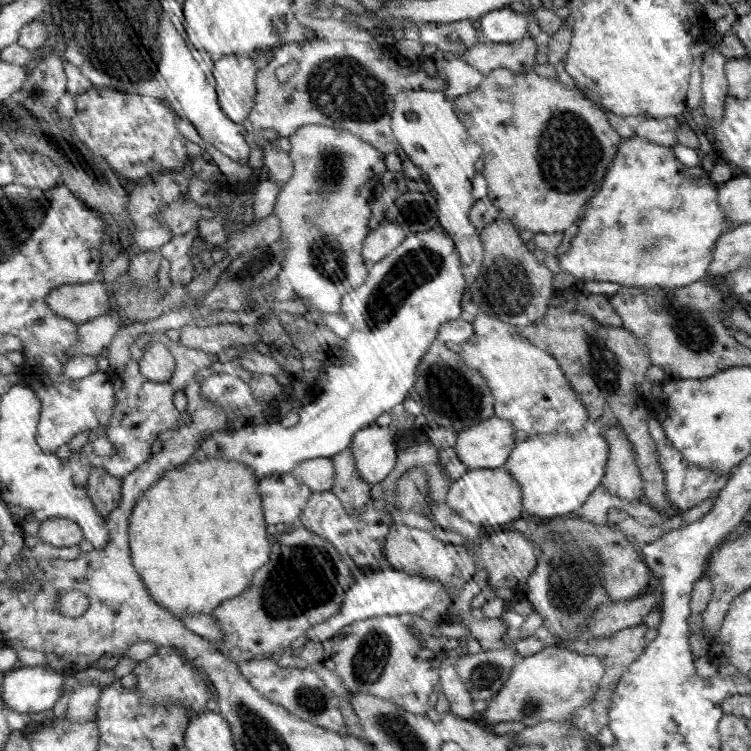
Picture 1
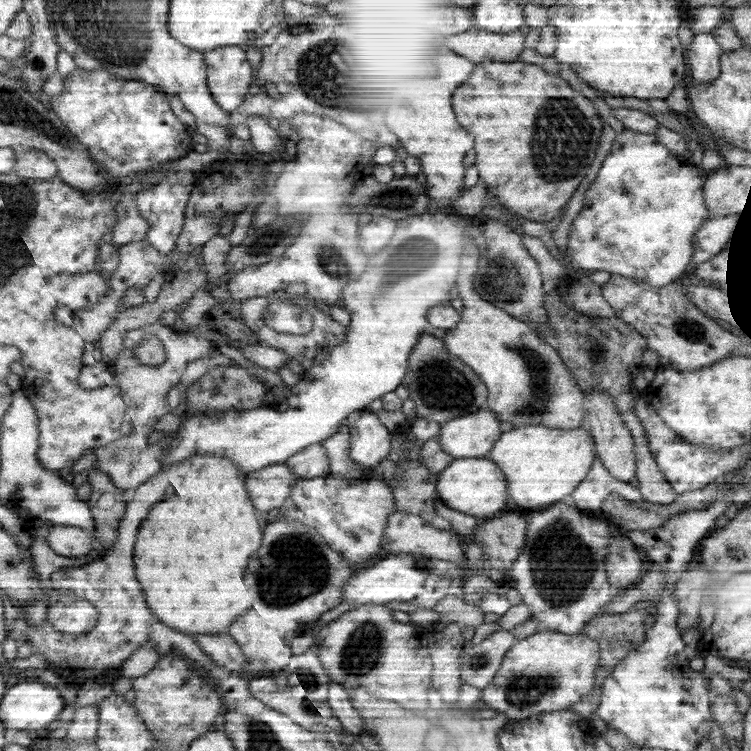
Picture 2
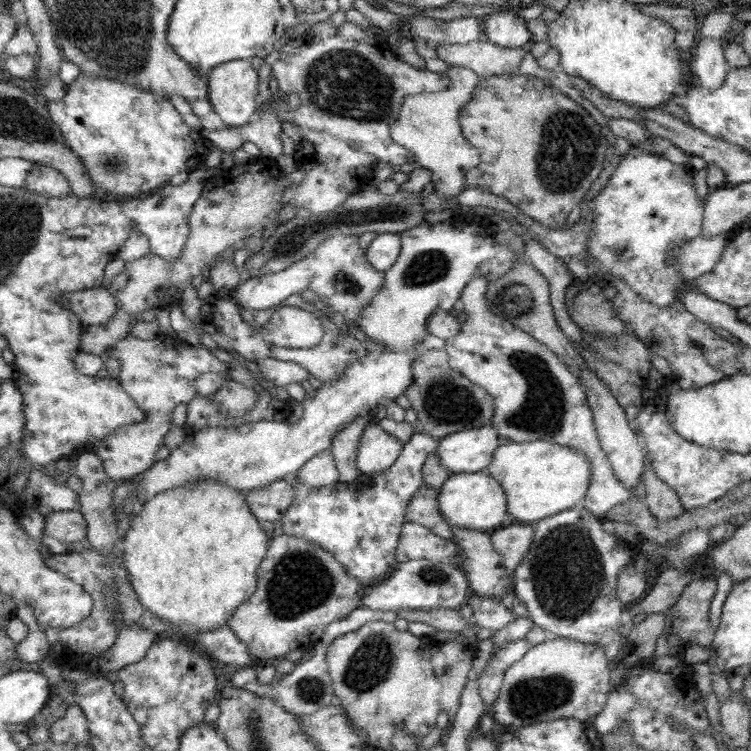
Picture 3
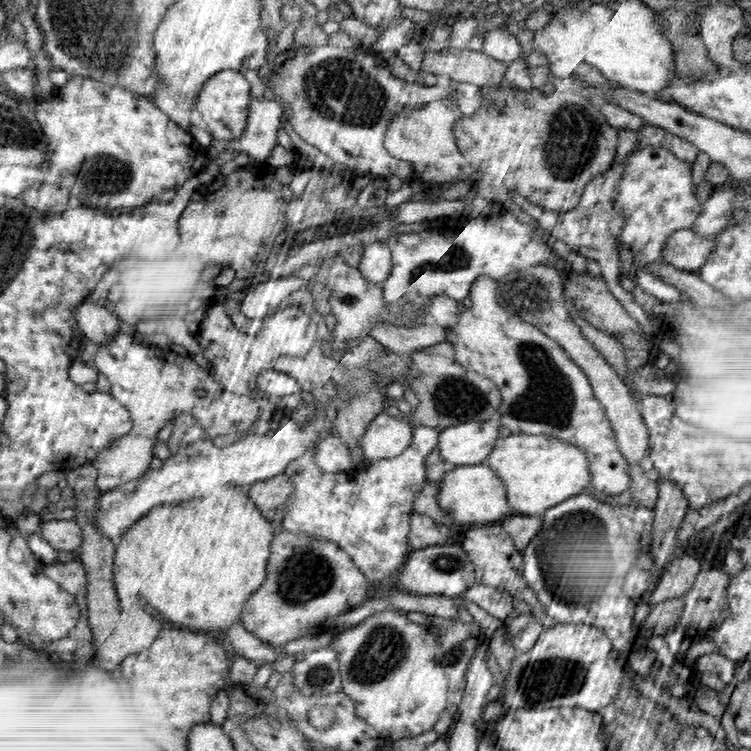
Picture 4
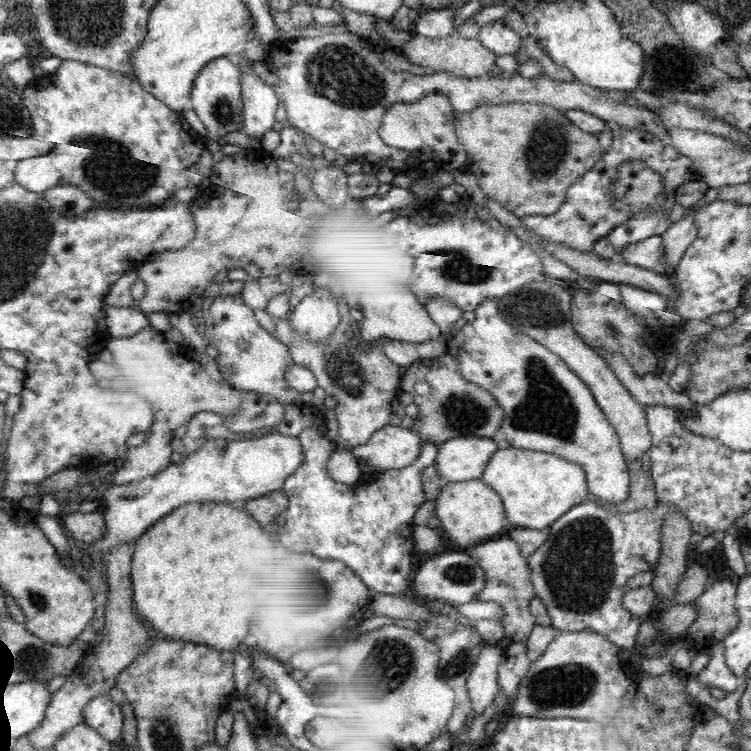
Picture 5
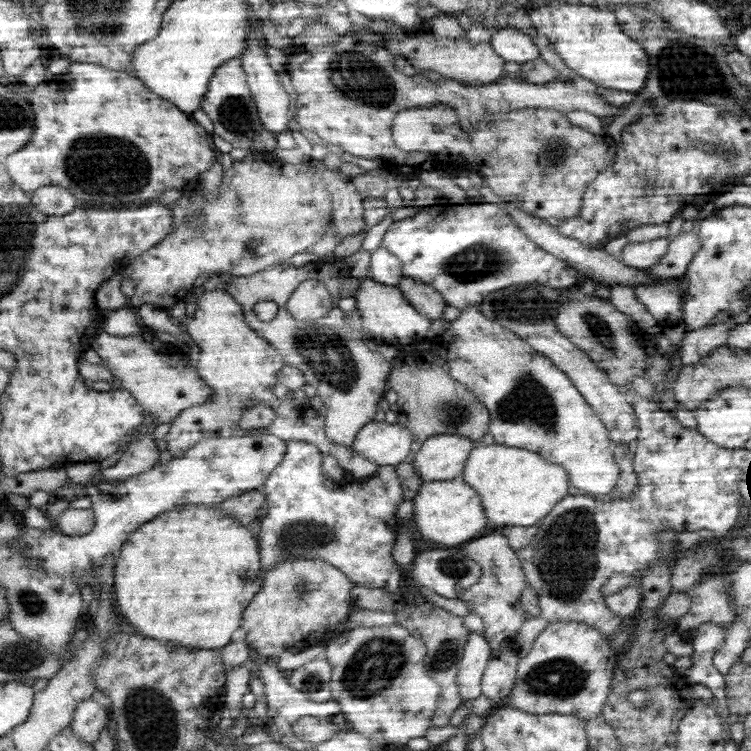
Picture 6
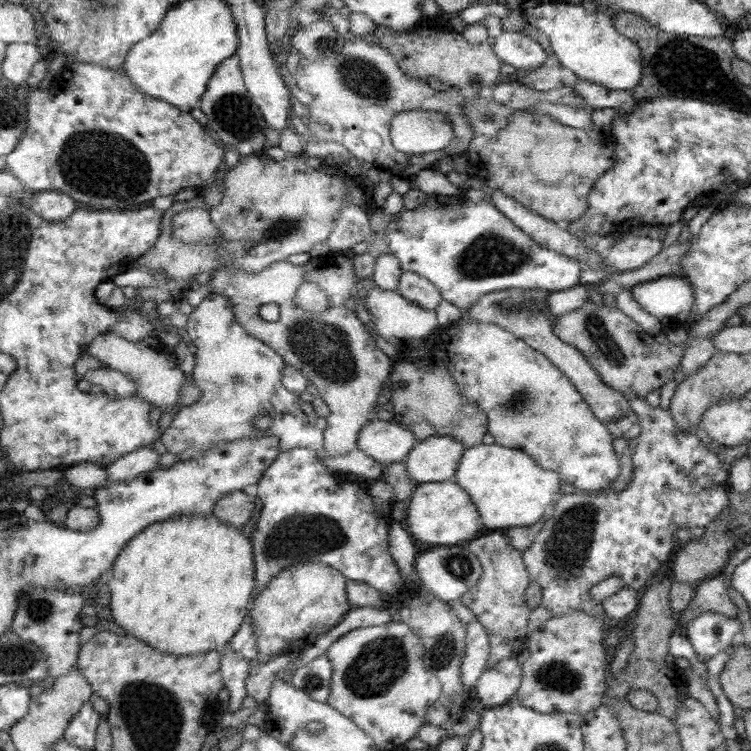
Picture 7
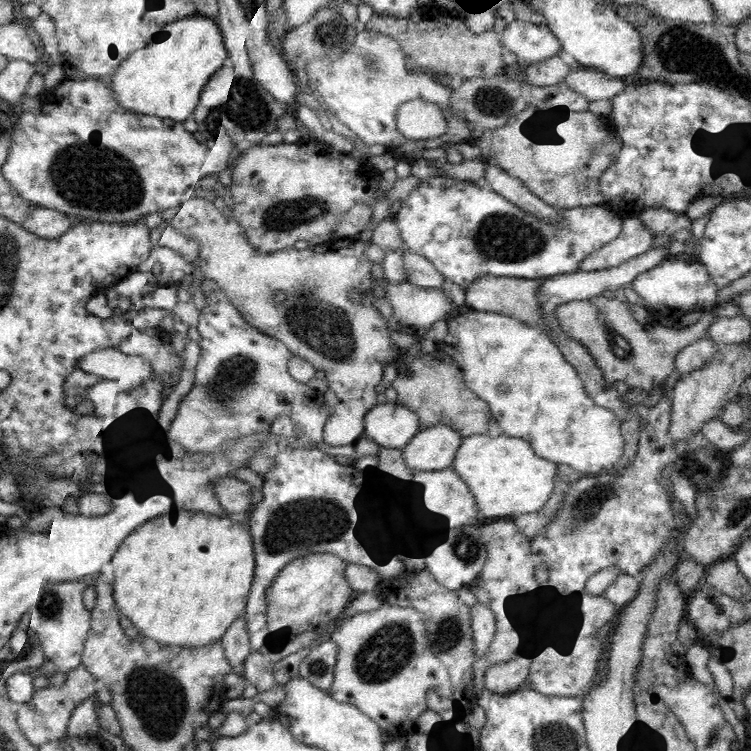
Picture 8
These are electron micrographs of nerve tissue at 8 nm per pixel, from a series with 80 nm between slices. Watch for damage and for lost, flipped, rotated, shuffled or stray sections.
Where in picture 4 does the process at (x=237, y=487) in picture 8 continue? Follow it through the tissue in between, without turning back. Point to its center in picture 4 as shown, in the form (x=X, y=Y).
(x=273, y=493)

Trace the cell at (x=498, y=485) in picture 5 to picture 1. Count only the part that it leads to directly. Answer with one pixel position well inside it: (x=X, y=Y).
(x=557, y=472)

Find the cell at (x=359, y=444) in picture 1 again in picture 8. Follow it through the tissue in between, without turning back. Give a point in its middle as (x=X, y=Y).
(x=391, y=425)

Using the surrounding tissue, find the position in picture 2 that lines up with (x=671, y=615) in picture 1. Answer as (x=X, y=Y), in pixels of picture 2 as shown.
(x=664, y=603)

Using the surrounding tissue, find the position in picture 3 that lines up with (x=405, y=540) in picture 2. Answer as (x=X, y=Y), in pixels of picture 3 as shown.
(x=412, y=552)

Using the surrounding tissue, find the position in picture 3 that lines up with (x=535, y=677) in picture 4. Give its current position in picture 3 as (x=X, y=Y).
(x=527, y=687)

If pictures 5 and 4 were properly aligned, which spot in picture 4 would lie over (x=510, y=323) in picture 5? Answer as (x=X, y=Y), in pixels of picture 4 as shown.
(x=505, y=310)

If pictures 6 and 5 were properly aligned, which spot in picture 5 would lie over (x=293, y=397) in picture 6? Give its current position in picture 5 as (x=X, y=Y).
(x=306, y=400)

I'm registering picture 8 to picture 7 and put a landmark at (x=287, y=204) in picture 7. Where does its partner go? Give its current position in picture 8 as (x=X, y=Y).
(x=292, y=191)

